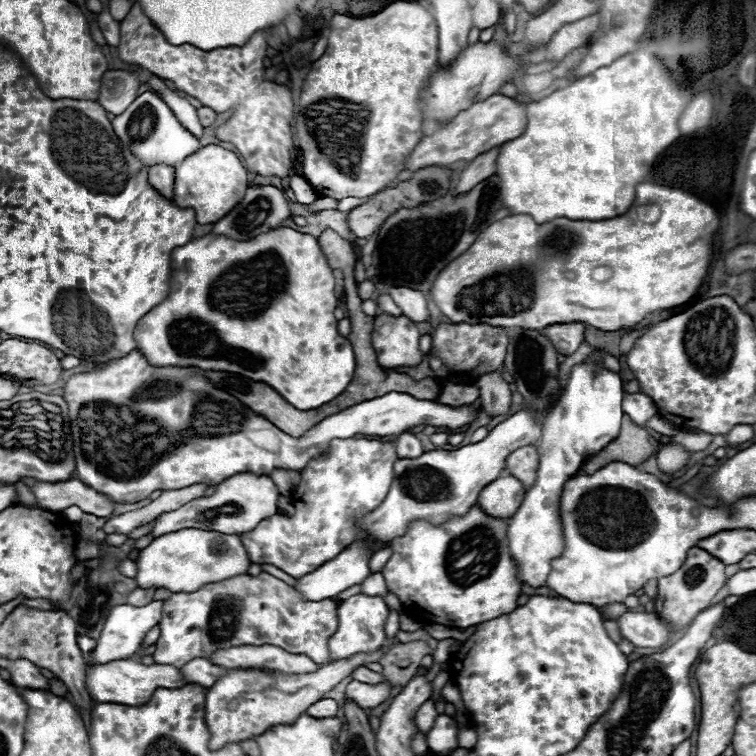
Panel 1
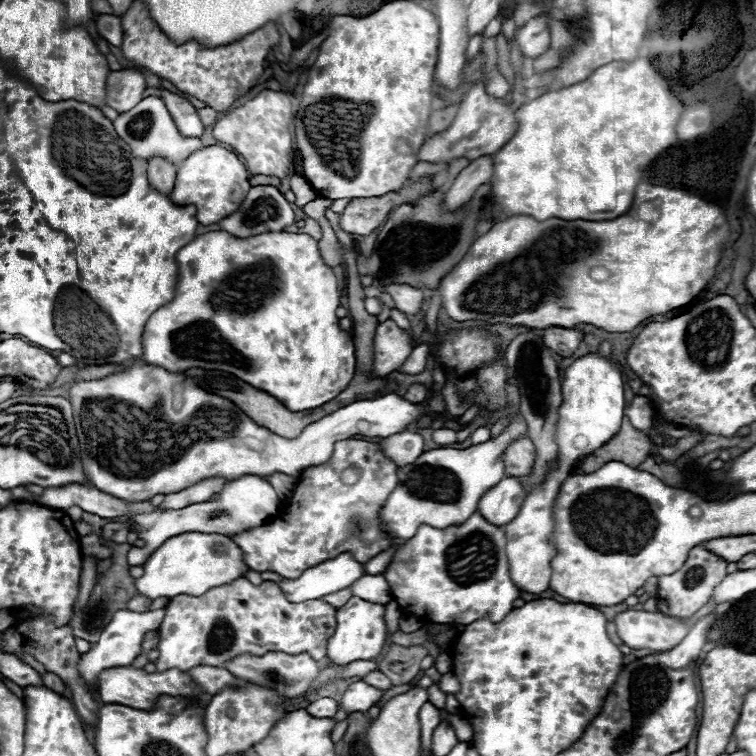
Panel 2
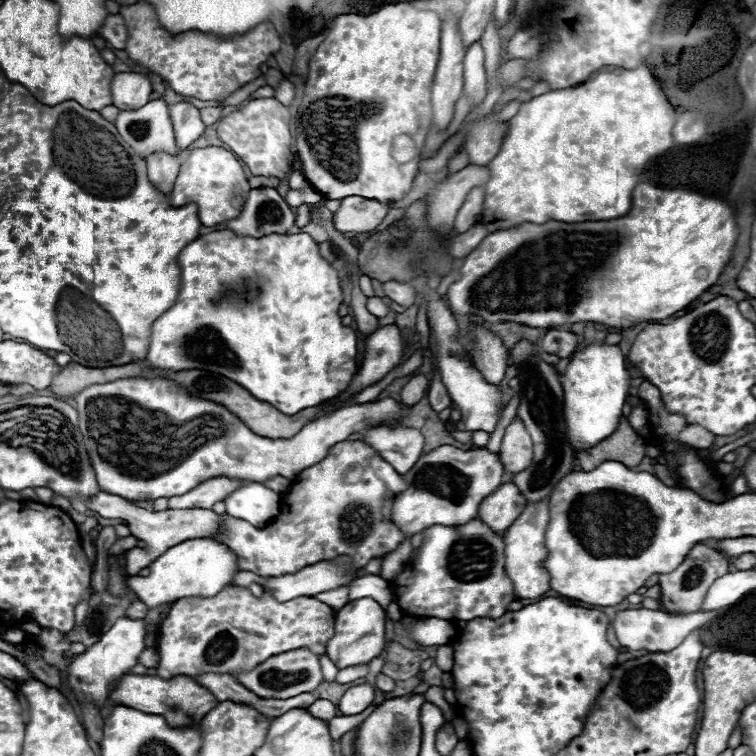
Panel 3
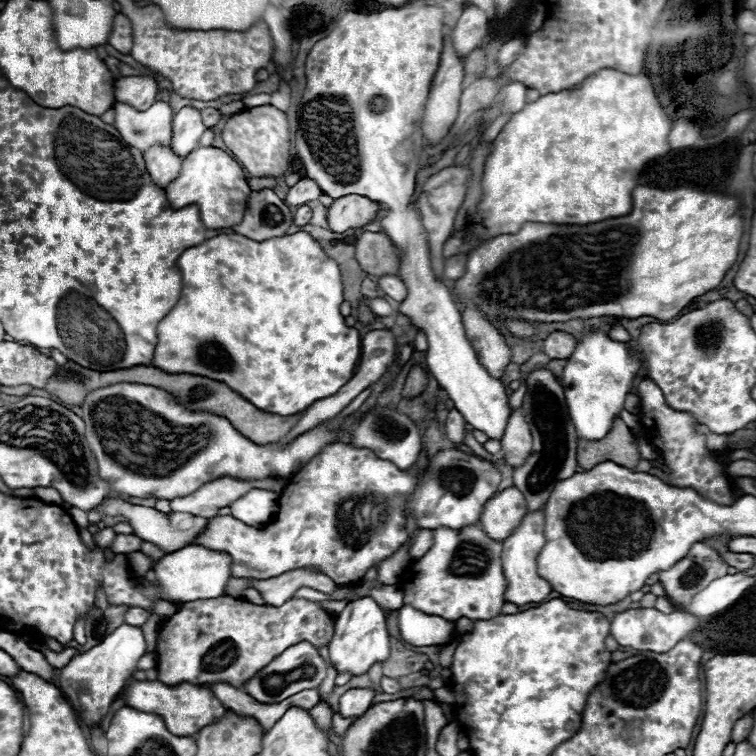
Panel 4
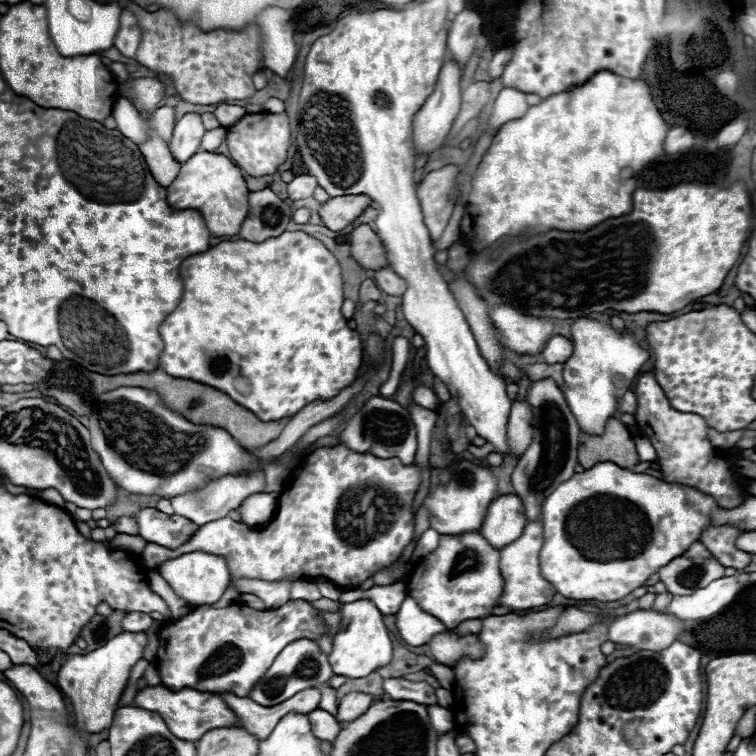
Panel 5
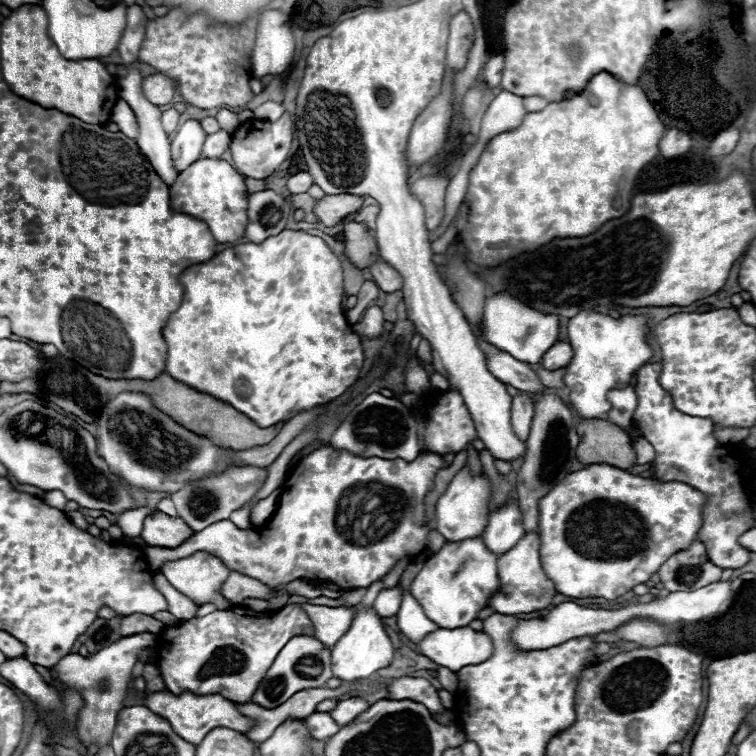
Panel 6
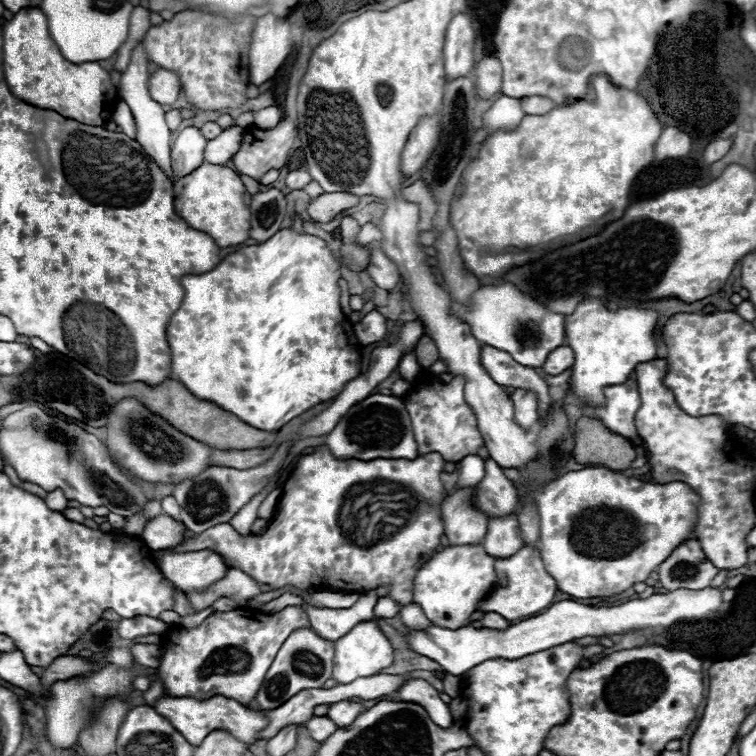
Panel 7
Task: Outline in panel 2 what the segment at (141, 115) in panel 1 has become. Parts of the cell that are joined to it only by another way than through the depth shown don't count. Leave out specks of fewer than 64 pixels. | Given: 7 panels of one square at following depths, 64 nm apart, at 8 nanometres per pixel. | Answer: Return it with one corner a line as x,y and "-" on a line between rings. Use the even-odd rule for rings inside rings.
146,96
142,98
132,110
122,112
116,120
112,120
118,136
130,146
132,154
136,158
142,160
150,160
154,156
160,158
168,158
174,164
180,164
184,158
188,158
192,152
202,148
200,138
184,138
176,126
176,122
172,120
168,108
164,106
164,102
158,96

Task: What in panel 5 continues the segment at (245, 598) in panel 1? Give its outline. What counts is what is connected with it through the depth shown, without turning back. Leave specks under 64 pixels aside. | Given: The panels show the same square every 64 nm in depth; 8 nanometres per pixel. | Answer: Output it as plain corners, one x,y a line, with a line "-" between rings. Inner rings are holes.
290,600
282,608
276,610
254,610
244,604
228,604
224,608
214,608
212,604
198,604
192,606
190,612
178,620
168,622
160,634
160,646
158,646
158,672
160,680
166,688
170,690
180,690
180,688
194,688
200,692
224,692
232,690
238,696
248,696
252,684
260,680
260,676
270,668
274,658
286,648
286,644
300,640
300,638
310,638
310,640
320,640
328,632
324,620
318,616
318,610
304,600

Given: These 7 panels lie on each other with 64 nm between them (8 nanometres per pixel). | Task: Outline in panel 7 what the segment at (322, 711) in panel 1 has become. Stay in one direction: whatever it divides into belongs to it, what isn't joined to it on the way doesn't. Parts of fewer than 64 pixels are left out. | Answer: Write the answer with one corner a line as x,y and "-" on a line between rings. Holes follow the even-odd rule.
312,716
310,720
304,722
304,726
316,742
324,742
332,732
338,730
338,726
328,716

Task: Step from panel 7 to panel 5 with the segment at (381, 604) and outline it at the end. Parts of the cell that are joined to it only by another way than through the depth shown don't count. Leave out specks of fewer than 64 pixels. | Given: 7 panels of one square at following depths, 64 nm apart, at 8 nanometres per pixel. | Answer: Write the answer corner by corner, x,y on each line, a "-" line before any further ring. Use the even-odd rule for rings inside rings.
402,582
388,584
388,586
372,586
368,590
353,589
342,592
339,601
353,602
359,598
370,598
382,614
396,614
400,604
406,598
406,586

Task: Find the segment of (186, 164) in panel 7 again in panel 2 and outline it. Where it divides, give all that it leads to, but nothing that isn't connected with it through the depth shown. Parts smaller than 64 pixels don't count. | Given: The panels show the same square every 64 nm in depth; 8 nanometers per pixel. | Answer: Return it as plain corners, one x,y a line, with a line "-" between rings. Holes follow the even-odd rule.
162,86
158,90
162,94
162,100
166,102
166,108
172,112
172,118
176,120
180,132
184,132
184,136
200,138
204,132
204,124
200,122
198,110
186,98
180,98
178,94
172,94

